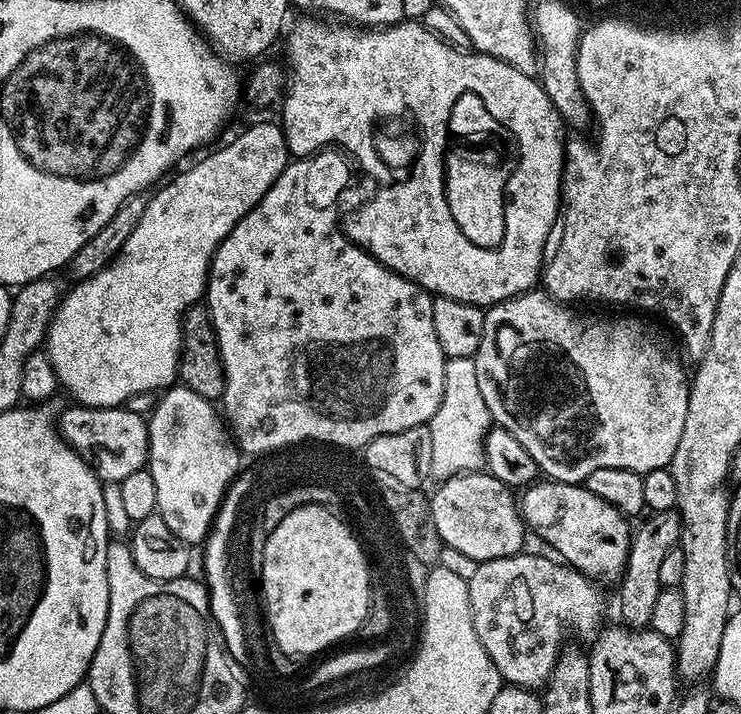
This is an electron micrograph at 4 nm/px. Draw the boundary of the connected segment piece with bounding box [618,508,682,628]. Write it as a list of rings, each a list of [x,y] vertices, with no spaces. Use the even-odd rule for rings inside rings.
[[[676,508],[662,510],[645,515],[639,521],[638,527],[632,534],[632,546],[628,551],[628,565],[618,581],[620,587],[620,616],[625,625],[630,628],[643,628],[651,625],[654,614],[654,602],[660,593],[658,569],[666,554],[674,550],[680,543],[682,521]],[[645,519],[645,520],[644,520]],[[644,520],[644,521],[643,521]]]

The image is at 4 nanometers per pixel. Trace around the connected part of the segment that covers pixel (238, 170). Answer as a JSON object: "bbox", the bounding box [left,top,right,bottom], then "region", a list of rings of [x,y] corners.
{"bbox":[46,120,290,408],"region":[[[260,120],[257,124],[250,125],[245,132],[238,133],[229,144],[224,144],[221,148],[215,148],[213,147],[211,149],[213,152],[209,156],[202,157],[193,168],[188,168],[185,172],[177,171],[167,183],[160,186],[165,186],[165,188],[157,187],[151,193],[142,218],[138,218],[138,226],[134,226],[130,238],[126,238],[126,244],[122,246],[120,253],[109,262],[107,268],[104,268],[98,274],[94,274],[88,280],[73,283],[71,285],[73,288],[69,292],[67,289],[63,293],[60,305],[56,307],[56,313],[52,315],[52,321],[48,327],[46,351],[50,362],[54,366],[57,385],[63,391],[65,388],[76,399],[73,401],[77,405],[86,408],[119,408],[132,402],[128,400],[134,399],[135,396],[144,396],[147,392],[160,394],[177,383],[180,374],[180,347],[182,346],[182,326],[180,322],[184,319],[188,308],[193,308],[194,305],[201,303],[205,299],[208,291],[208,271],[220,241],[230,234],[230,230],[234,230],[234,226],[238,226],[238,222],[242,222],[242,218],[246,218],[246,214],[250,214],[250,210],[254,210],[254,206],[258,206],[258,202],[262,202],[266,190],[270,190],[270,186],[274,186],[278,174],[282,174],[284,167],[290,163],[290,153],[286,146],[284,130],[279,123],[273,121],[271,124],[268,120]]]}

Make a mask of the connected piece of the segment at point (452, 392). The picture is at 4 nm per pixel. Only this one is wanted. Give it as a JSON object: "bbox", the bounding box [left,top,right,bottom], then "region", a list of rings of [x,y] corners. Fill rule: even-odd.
{"bbox":[428,356,494,481],"region":[[[471,356],[466,358],[445,359],[444,361],[444,397],[438,410],[428,421],[430,438],[434,451],[432,453],[432,476],[437,481],[449,480],[462,472],[479,472],[484,468],[484,439],[488,437],[488,429],[494,421],[486,402],[482,398],[482,390],[478,390],[478,370],[476,361]]]}

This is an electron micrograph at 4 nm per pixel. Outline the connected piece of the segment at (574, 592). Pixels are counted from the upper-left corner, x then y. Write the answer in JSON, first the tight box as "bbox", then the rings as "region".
{"bbox":[467,554,604,690],"region":[[[527,554],[481,560],[473,567],[476,569],[473,570],[472,576],[467,577],[470,610],[478,642],[482,642],[486,654],[490,654],[490,662],[494,662],[501,681],[513,688],[540,690],[547,685],[554,670],[554,662],[562,651],[560,643],[564,640],[564,611],[567,608],[572,612],[580,611],[580,616],[588,628],[596,630],[602,624],[600,615],[604,612],[604,600],[595,588],[597,585],[575,568],[561,566],[555,559],[552,560]]]}

